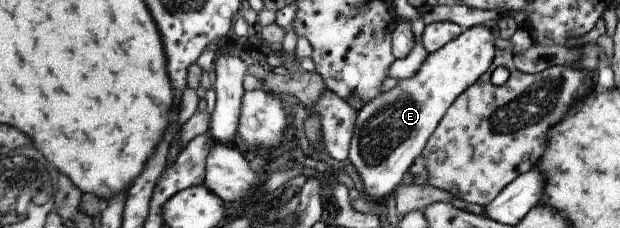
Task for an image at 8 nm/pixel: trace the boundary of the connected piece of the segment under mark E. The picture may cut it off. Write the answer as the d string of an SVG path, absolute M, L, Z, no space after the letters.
M492 24L491 26L478 25L465 29L440 50L432 54L428 53L418 72L415 72L410 78L398 79L396 86L387 92L380 91L358 110L348 158L360 173L366 193L373 196L374 199L384 203L385 198L395 192L415 159L422 155L429 136L436 130L456 97L489 70L498 50L494 45L495 37L491 27Z

